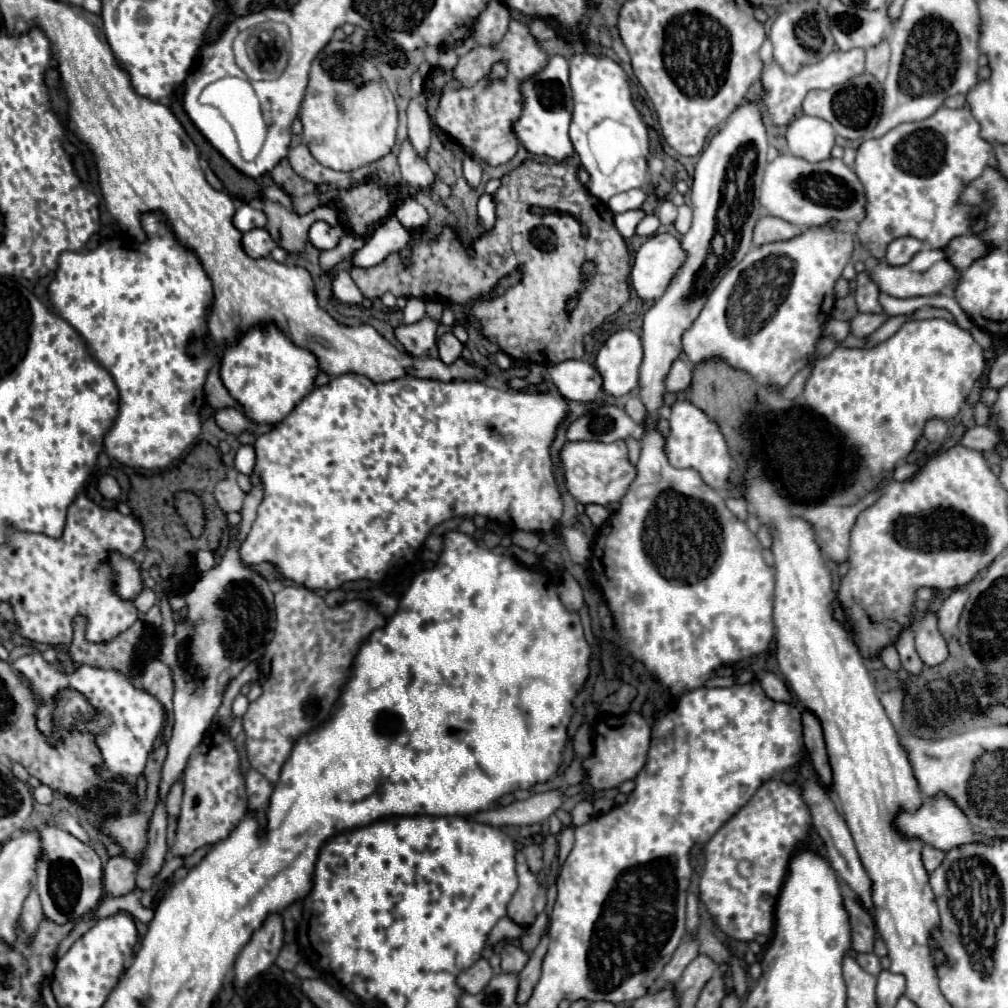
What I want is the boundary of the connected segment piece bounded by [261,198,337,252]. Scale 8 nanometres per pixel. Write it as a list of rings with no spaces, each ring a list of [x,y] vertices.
[[[261,198],[261,202],[263,212],[267,216],[267,230],[271,238],[287,252],[303,250],[307,242],[307,230],[313,222],[323,220],[327,224],[337,224],[337,210],[333,206],[319,206],[305,216],[297,216],[295,212],[287,210],[285,206],[269,198]]]

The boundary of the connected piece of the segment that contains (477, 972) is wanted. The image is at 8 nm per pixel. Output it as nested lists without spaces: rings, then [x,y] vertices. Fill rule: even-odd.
[[[481,958],[475,962],[475,966],[467,968],[459,976],[459,986],[469,994],[479,994],[479,990],[483,990],[491,978],[493,978],[493,968],[485,958]]]

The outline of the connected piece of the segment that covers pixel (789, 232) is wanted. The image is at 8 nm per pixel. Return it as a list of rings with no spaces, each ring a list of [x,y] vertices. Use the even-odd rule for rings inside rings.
[[[765,216],[755,226],[753,244],[763,246],[763,244],[771,244],[771,242],[785,242],[785,240],[791,240],[791,238],[795,238],[799,234],[801,234],[799,226],[793,226],[793,224],[789,224],[789,222],[781,220],[781,218]]]

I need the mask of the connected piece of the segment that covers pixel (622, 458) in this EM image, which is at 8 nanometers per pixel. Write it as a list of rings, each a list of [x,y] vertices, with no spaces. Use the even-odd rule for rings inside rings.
[[[567,442],[559,454],[559,460],[565,470],[565,486],[569,494],[583,506],[607,506],[611,502],[619,502],[635,478],[635,466],[631,466],[627,458],[625,442]]]

